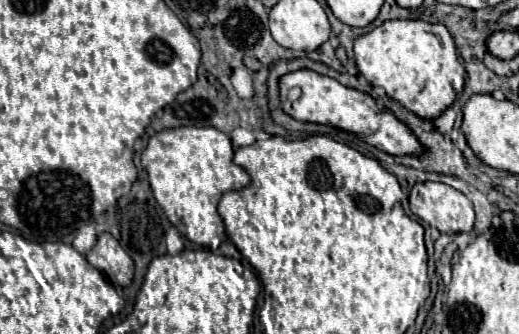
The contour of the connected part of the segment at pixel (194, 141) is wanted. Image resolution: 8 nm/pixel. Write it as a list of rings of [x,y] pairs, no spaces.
[[[181,126],[161,130],[149,138],[141,164],[149,174],[149,186],[169,222],[193,244],[217,250],[225,240],[225,226],[217,204],[225,192],[249,186],[249,174],[233,164],[231,140],[217,128]]]

